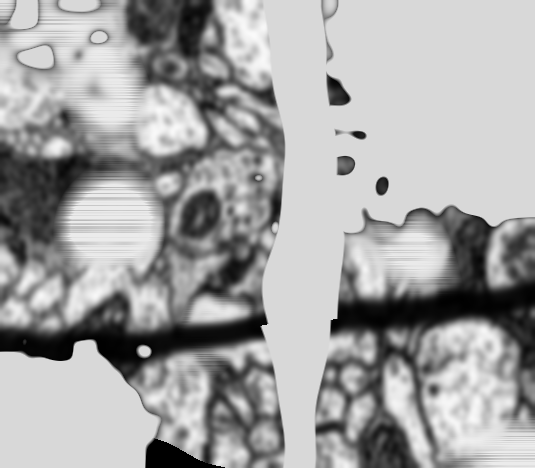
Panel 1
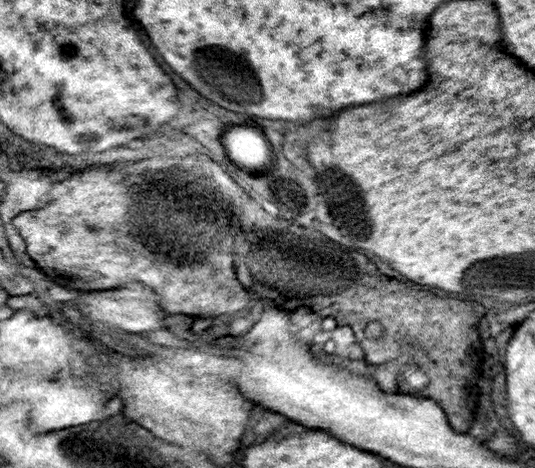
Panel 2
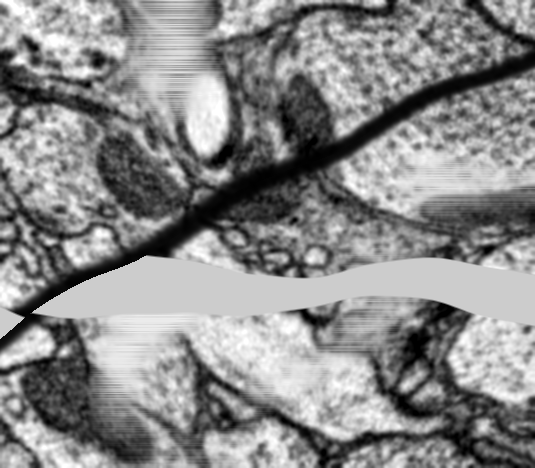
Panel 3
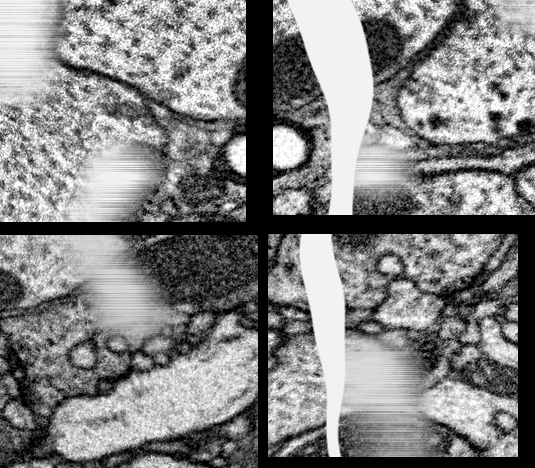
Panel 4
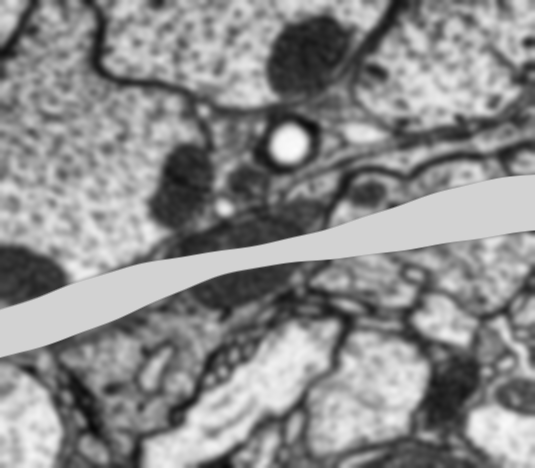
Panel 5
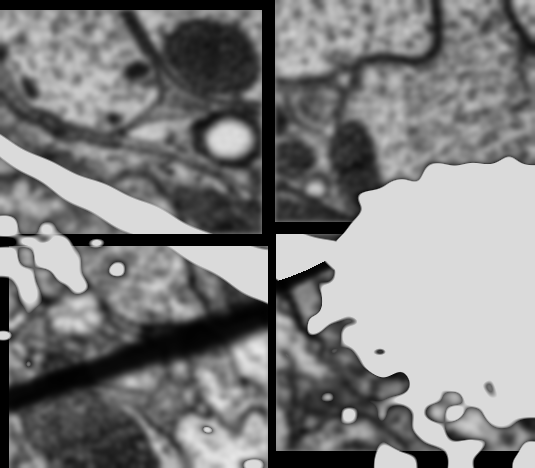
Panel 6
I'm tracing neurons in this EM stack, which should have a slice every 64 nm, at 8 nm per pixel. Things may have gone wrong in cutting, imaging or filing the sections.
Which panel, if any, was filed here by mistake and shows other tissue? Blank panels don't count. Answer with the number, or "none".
1

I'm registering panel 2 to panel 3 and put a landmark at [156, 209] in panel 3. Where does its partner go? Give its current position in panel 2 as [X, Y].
[202, 242]

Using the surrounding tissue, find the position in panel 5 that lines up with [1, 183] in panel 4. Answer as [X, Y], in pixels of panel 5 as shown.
[41, 181]

